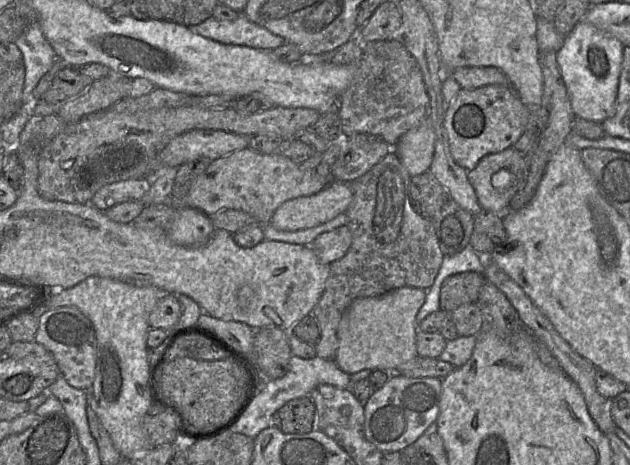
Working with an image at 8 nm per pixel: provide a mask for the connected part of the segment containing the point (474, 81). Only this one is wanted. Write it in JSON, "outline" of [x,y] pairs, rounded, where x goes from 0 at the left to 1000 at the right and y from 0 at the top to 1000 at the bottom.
{"outline":[[[783,142],[730,144],[719,151],[714,161],[737,191],[756,191],[783,181],[810,185],[805,163]]]}

